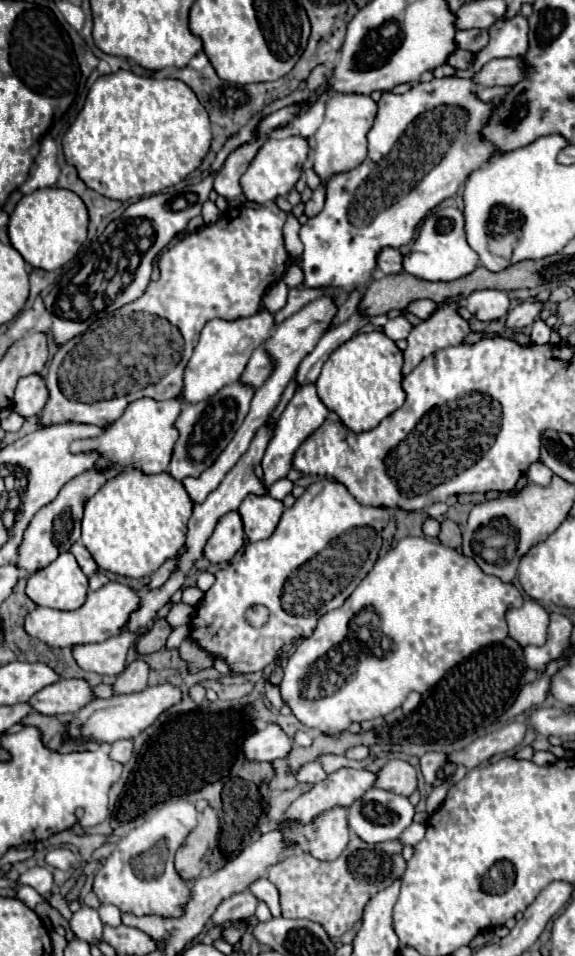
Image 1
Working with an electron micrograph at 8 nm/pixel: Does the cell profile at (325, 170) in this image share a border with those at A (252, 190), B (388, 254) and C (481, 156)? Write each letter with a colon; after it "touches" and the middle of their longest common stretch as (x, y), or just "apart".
A: touches (308, 149)
B: apart
C: touches (366, 149)

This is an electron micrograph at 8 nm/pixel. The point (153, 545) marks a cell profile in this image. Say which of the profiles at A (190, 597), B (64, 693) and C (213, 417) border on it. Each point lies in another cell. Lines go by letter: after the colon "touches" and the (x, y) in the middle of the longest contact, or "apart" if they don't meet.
A: apart
B: apart
C: touches (173, 477)

